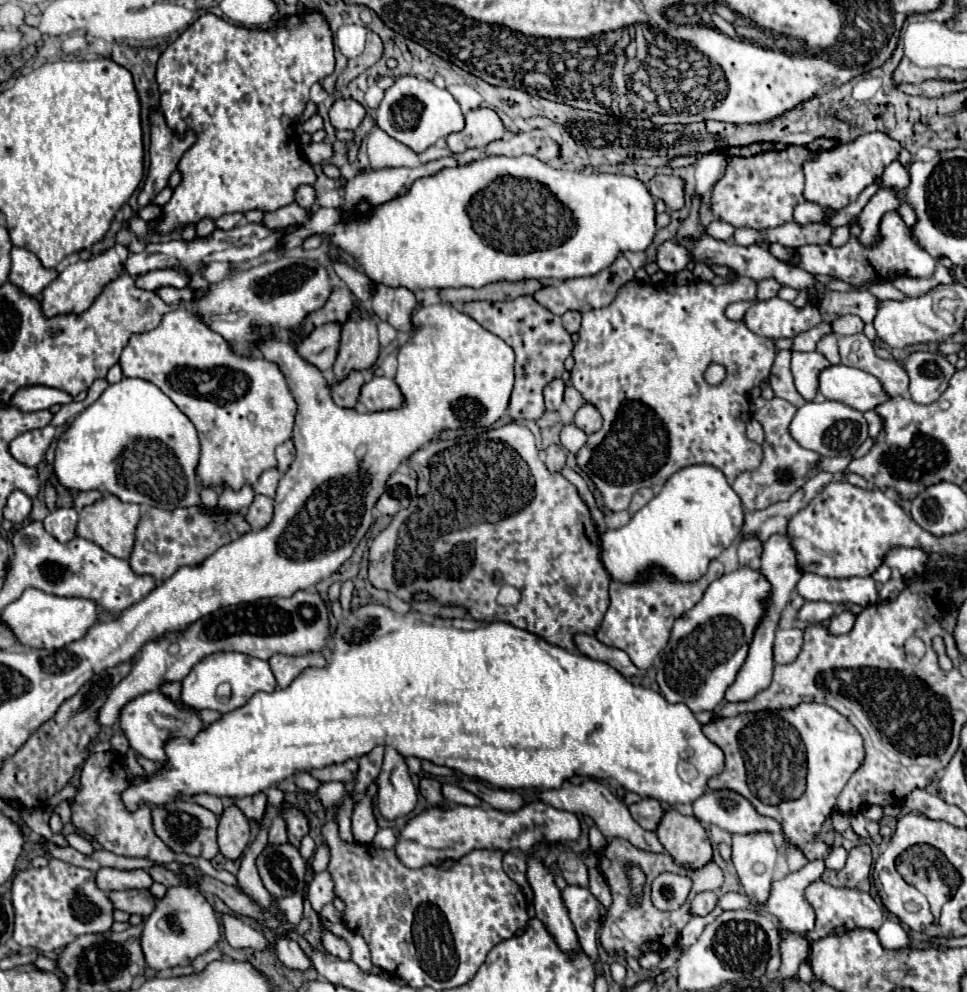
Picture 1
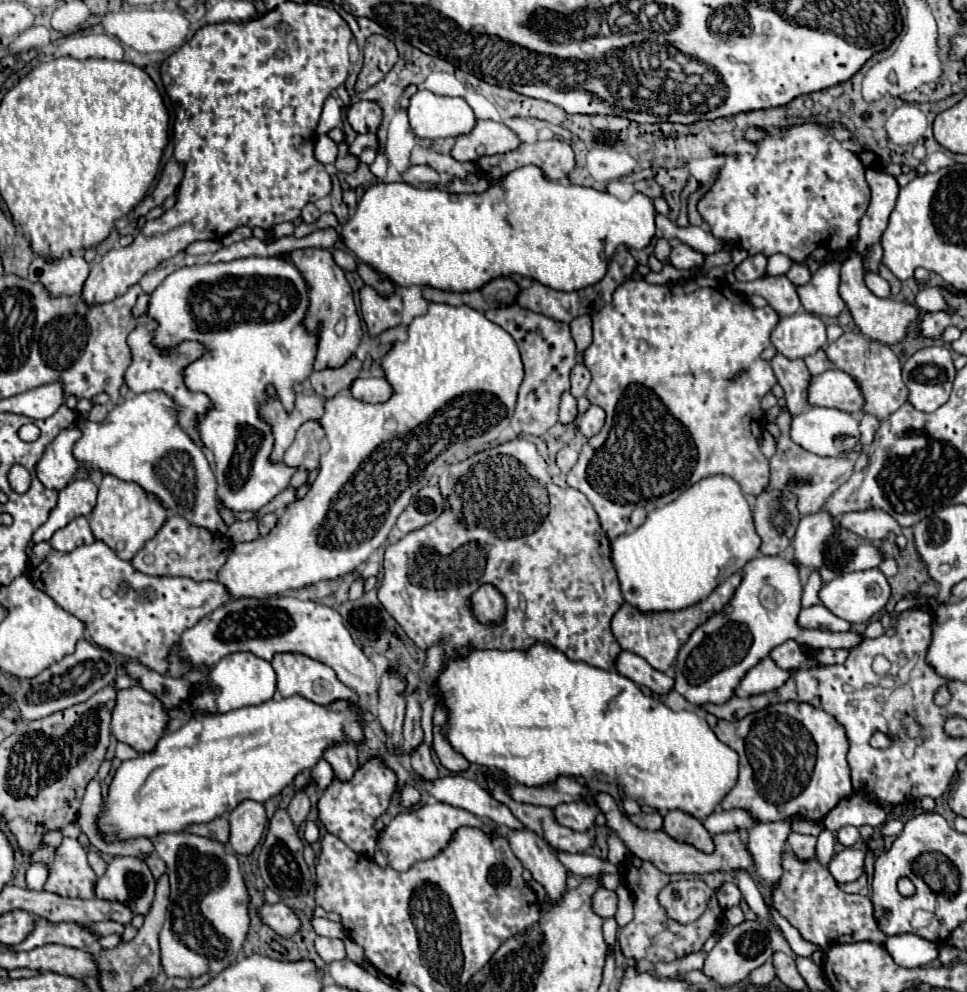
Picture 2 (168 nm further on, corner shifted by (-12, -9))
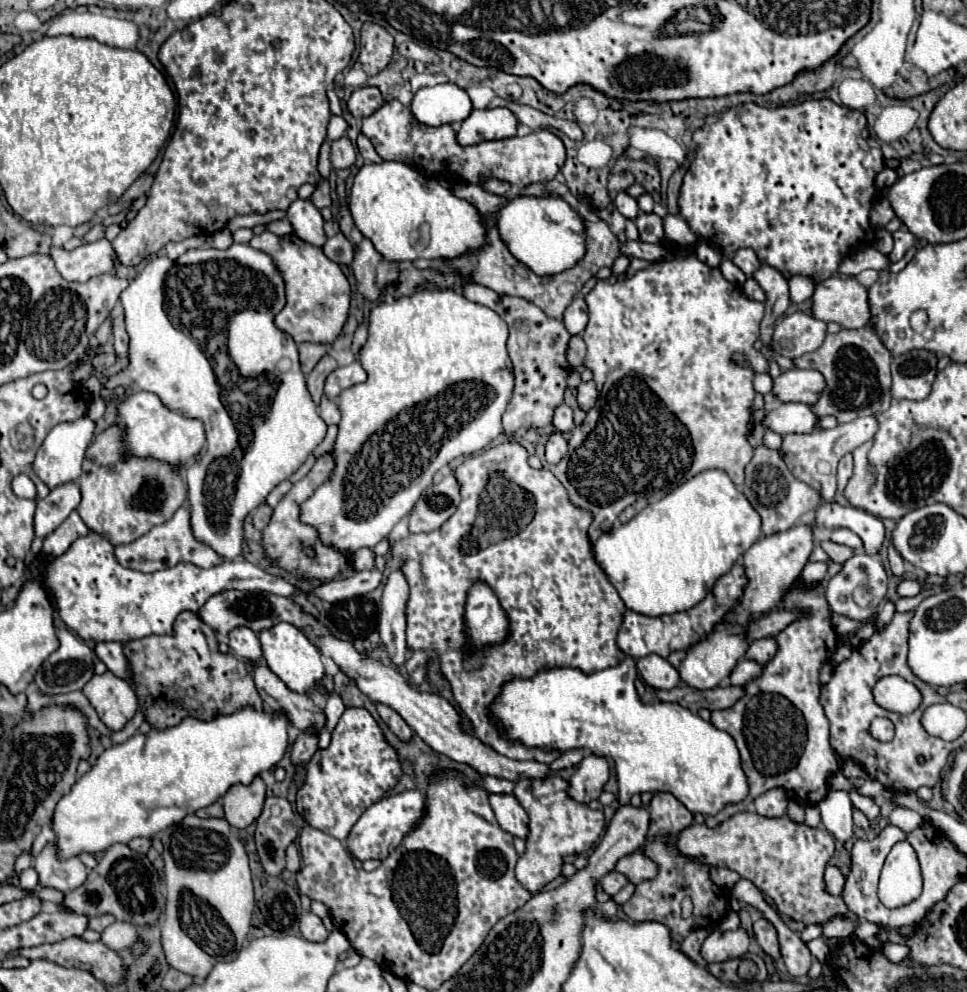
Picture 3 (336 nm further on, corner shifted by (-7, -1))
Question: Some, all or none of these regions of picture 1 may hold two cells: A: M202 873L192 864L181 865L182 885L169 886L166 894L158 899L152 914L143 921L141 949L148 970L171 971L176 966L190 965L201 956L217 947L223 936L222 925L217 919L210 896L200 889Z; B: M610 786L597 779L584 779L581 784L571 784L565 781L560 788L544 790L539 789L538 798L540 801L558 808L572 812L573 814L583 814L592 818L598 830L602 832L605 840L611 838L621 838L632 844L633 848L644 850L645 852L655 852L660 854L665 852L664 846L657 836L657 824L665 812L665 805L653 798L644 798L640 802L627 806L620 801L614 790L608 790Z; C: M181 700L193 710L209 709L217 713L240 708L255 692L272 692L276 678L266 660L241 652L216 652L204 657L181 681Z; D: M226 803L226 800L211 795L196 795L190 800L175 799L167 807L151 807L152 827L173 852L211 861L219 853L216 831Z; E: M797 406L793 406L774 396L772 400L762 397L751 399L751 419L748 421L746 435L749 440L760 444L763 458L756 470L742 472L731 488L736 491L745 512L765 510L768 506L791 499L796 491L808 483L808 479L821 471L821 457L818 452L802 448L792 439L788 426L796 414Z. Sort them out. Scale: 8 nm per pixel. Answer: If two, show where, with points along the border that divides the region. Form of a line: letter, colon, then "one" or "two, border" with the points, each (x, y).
A: one
B: two, border (627, 806), (629, 813), (643, 827), (656, 831)
C: one
D: two, border (190, 800), (196, 801), (210, 809), (218, 817)
E: two, border (752, 418), (761, 426), (764, 432), (764, 439), (761, 444)

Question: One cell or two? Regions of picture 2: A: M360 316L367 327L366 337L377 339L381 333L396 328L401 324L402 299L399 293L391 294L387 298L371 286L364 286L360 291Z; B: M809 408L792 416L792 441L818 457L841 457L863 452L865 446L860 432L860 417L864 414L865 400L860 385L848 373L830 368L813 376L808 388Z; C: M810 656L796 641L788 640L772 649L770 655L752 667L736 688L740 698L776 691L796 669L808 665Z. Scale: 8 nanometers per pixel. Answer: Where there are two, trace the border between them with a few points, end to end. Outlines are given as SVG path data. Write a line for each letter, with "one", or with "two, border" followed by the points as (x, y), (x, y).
A: one
B: two, border (809, 406), (819, 405), (839, 408), (846, 412), (854, 413), (859, 417)
C: two, border (769, 655), (780, 667), (791, 671)

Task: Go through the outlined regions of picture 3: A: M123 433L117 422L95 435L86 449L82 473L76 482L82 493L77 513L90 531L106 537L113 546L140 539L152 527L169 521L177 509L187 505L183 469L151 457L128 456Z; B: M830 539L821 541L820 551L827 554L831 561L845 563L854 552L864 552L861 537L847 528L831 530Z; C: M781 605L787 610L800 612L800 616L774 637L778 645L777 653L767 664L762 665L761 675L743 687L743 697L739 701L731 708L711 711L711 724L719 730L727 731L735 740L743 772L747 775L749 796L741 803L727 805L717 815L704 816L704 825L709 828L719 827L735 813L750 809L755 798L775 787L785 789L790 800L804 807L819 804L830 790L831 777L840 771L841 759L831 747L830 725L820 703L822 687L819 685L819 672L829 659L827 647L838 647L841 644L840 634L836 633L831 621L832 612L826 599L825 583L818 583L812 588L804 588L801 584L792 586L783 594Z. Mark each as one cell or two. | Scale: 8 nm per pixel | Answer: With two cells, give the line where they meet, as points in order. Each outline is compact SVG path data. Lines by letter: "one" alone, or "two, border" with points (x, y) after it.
A: one
B: two, border (828, 539), (846, 544), (854, 551)
C: one

